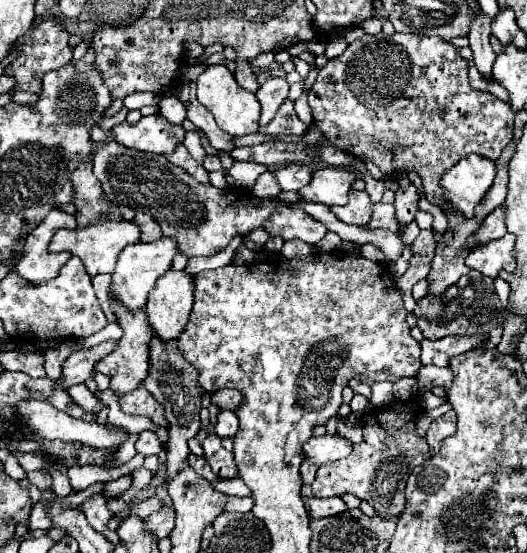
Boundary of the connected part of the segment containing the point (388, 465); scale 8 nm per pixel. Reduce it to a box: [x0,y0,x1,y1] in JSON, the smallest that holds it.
[301,397,429,519]

